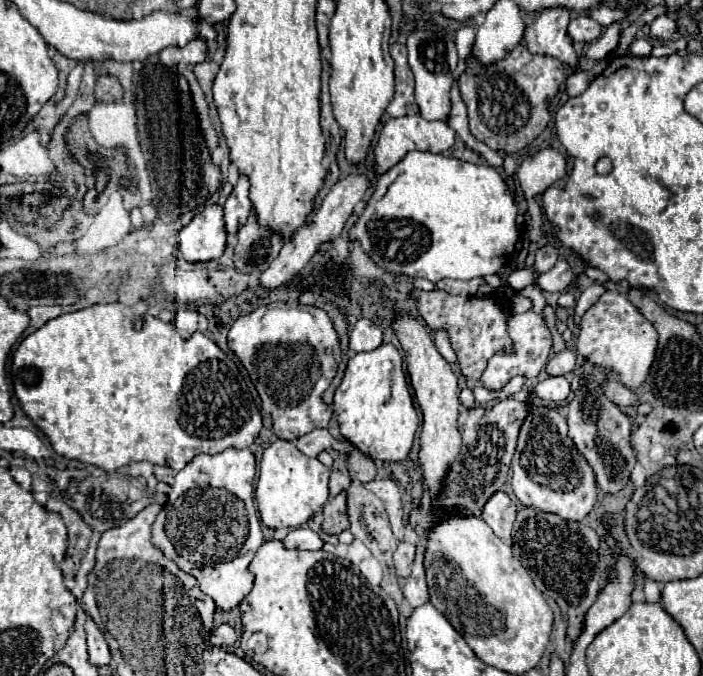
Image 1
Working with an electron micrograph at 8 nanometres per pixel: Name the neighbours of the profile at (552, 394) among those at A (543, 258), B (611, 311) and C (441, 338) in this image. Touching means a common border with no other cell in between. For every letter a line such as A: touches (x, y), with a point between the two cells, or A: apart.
A: apart
B: apart
C: apart

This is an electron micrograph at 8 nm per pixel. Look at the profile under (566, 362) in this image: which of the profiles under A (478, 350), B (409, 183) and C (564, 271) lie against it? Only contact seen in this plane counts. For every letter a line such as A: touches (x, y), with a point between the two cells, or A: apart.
A: apart
B: apart
C: apart

